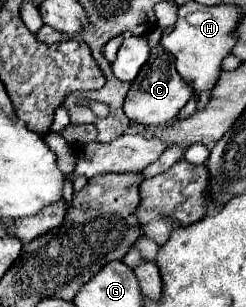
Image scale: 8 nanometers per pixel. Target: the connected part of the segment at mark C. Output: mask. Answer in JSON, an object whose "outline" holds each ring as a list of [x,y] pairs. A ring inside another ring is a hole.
{"outline":[[[157,46],[151,50],[151,56],[139,70],[135,82],[131,82],[131,90],[127,92],[123,112],[131,122],[145,126],[165,126],[179,114],[179,110],[189,102],[189,98],[191,86],[187,86],[179,78],[175,70],[175,58],[171,58],[171,54],[167,54],[161,46]]]}

